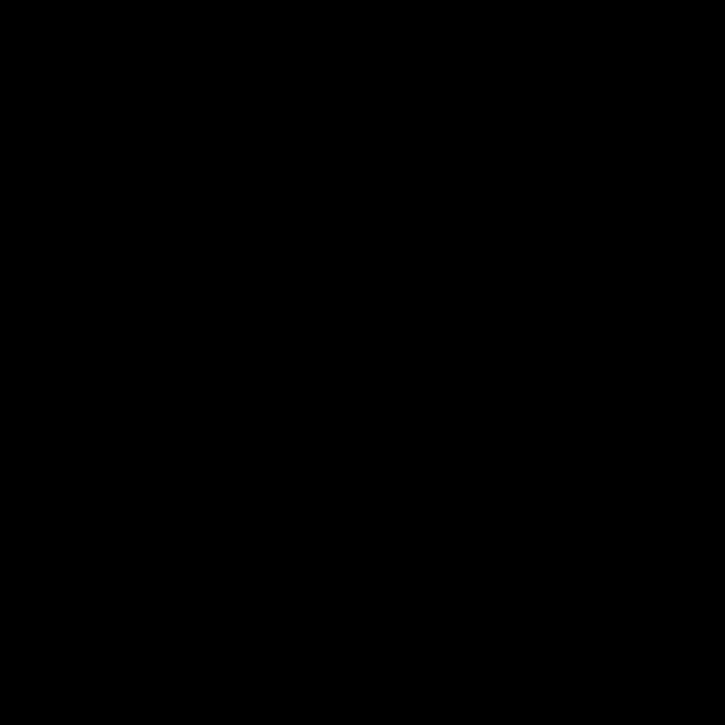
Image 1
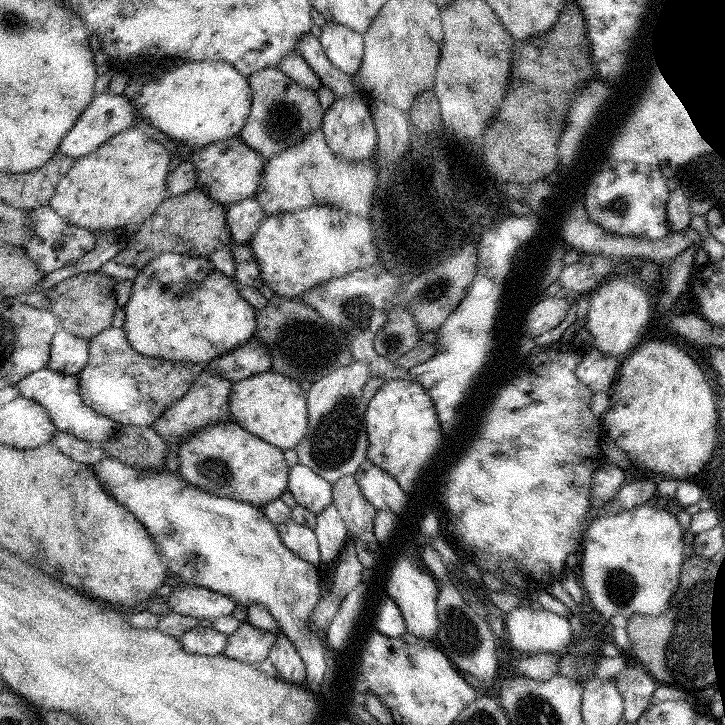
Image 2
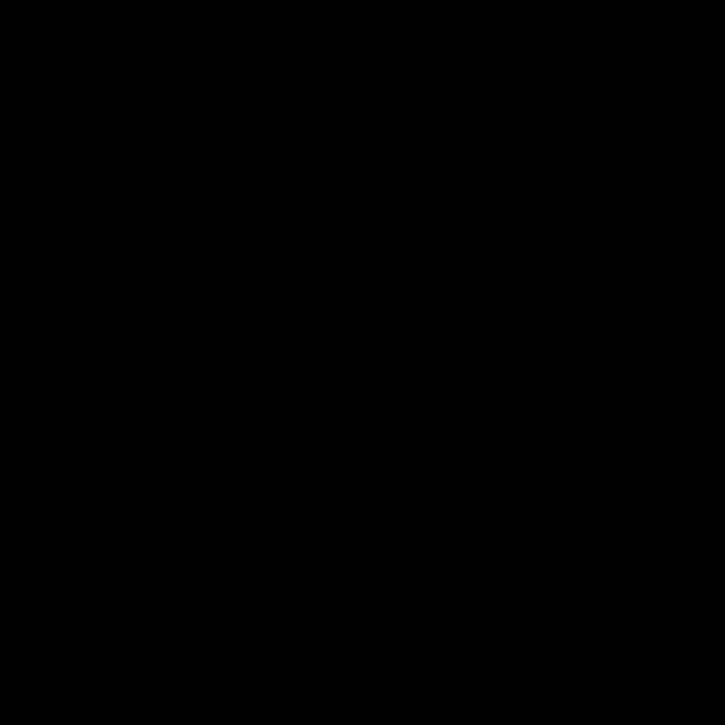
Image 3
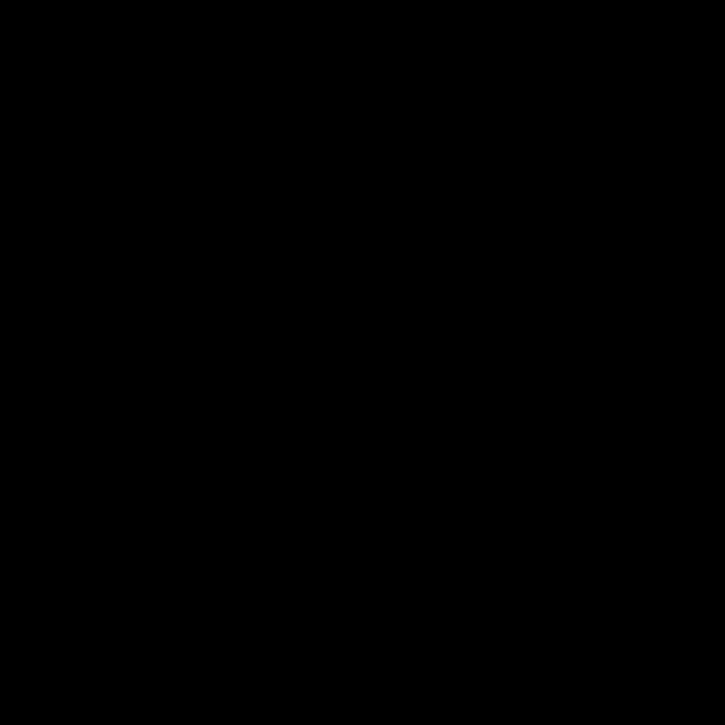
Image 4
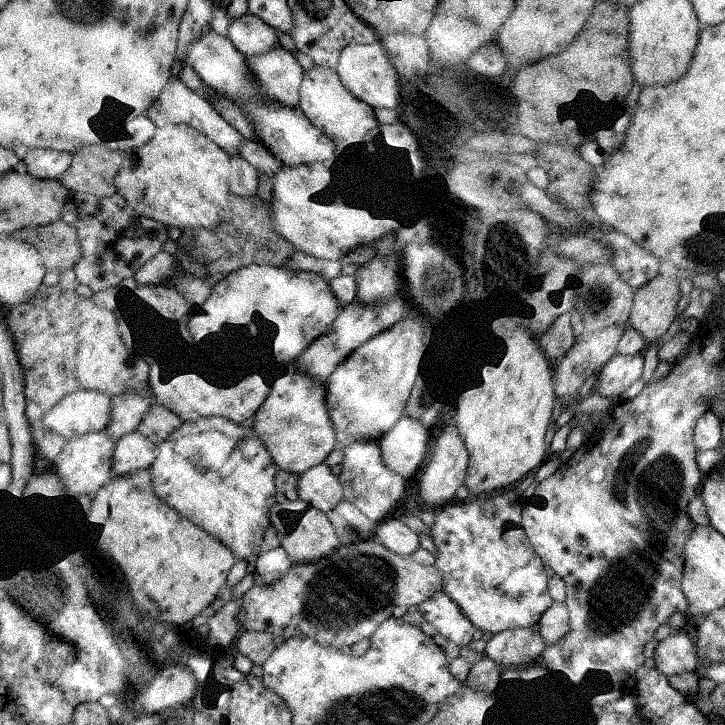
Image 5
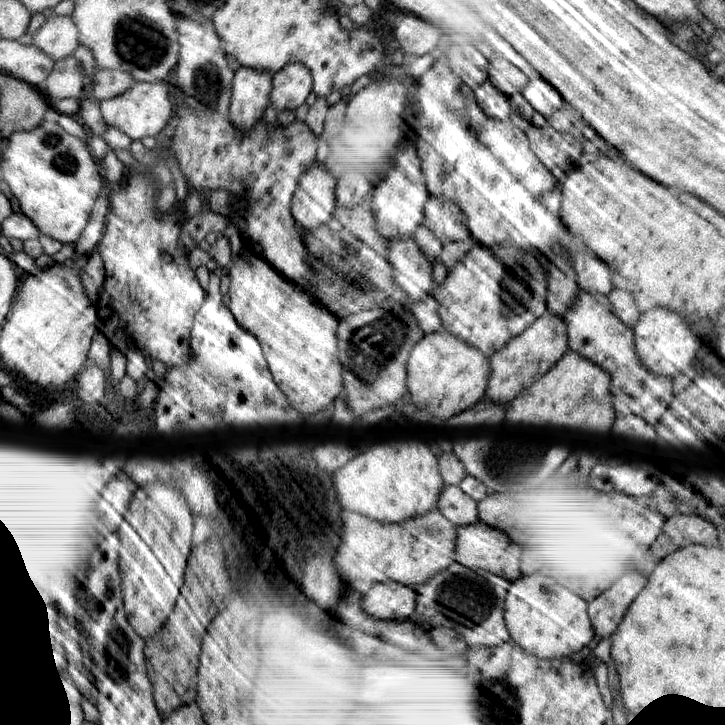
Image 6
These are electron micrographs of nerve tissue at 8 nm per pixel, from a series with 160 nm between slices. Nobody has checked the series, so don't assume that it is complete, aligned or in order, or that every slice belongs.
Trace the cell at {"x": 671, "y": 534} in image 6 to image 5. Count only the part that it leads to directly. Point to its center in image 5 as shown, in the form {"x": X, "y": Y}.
{"x": 95, "y": 170}

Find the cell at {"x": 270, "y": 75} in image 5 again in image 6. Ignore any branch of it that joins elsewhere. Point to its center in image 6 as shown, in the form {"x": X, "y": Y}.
{"x": 467, "y": 599}

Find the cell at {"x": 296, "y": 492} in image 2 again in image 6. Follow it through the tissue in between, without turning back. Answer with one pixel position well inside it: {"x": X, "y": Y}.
{"x": 411, "y": 273}

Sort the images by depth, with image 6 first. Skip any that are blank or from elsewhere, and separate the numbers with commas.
6, 2, 5

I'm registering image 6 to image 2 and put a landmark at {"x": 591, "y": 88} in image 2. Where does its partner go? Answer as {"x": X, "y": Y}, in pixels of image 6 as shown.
{"x": 153, "y": 660}

